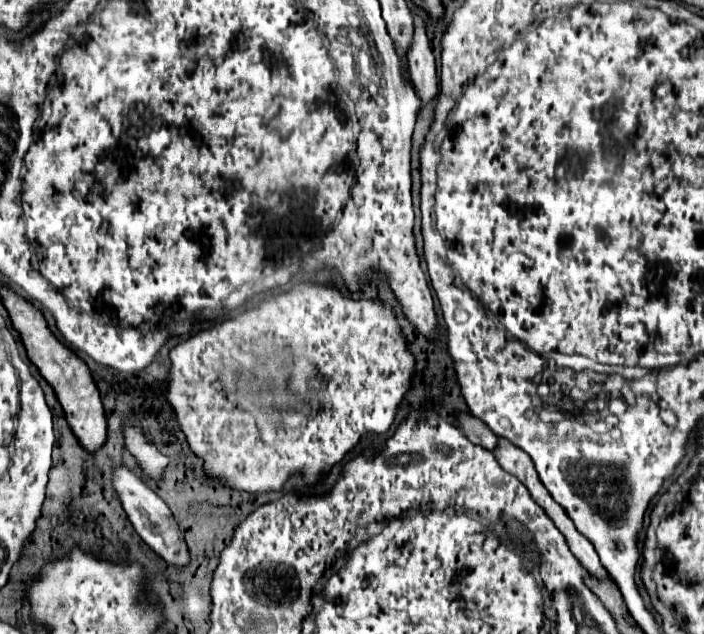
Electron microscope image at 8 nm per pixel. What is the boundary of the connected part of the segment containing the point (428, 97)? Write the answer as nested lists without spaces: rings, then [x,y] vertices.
[[[415,17],[415,35],[409,51],[409,75],[415,85],[415,93],[421,99],[421,105],[427,105],[439,93],[437,75],[435,75],[435,59],[429,47],[429,39],[423,29],[423,21]]]

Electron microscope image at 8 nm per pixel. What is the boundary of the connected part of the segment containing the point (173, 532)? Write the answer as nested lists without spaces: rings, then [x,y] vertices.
[[[117,467],[115,469],[115,475],[113,475],[113,485],[121,497],[121,503],[123,503],[123,509],[129,517],[129,521],[133,523],[135,531],[139,533],[139,537],[157,553],[161,555],[167,565],[173,565],[177,569],[185,569],[189,567],[191,563],[191,555],[189,555],[189,547],[183,539],[183,533],[179,531],[177,527],[177,521],[173,519],[169,507],[165,505],[163,499],[159,499],[149,487],[145,481],[141,481],[141,477],[137,477],[135,473],[131,473],[129,469],[125,467]]]

